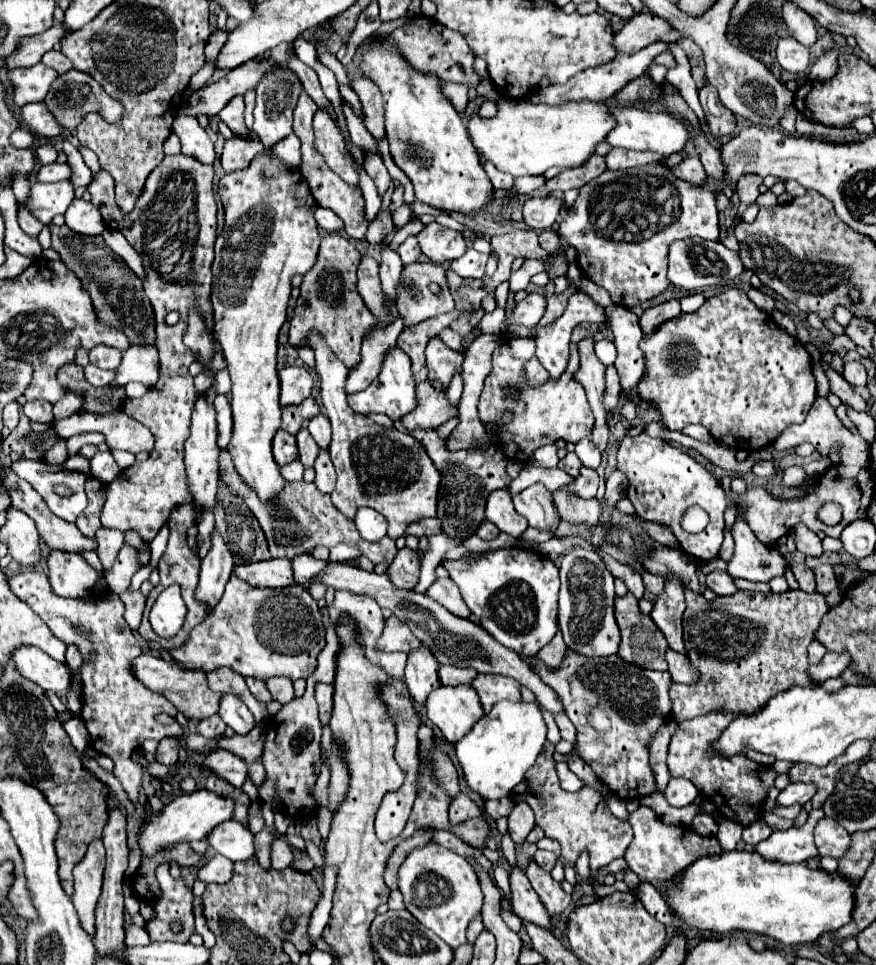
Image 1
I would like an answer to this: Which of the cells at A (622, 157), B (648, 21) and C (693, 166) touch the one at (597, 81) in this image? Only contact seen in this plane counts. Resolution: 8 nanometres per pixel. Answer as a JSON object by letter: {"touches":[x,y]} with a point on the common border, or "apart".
{"A":"apart","B":{"touches":[644,47]},"C":"apart"}

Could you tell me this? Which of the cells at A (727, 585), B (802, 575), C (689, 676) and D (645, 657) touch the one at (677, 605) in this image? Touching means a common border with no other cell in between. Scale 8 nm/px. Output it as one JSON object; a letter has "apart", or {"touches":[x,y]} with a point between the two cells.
{"A":"apart","B":"apart","C":{"touches":[677,651]},"D":{"touches":[660,630]}}

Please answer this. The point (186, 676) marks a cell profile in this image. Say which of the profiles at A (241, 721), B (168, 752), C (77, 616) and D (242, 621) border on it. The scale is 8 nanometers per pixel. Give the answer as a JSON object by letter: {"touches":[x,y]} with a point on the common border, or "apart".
{"A":{"touches":[218,703]},"B":"apart","C":{"touches":[146,686]},"D":{"touches":[197,669]}}

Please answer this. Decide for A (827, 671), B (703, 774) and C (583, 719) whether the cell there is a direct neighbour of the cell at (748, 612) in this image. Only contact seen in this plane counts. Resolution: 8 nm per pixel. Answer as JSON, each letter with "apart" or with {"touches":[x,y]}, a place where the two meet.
{"A":{"touches":[810,675]},"B":{"touches":[708,713]},"C":{"touches":[671,701]}}

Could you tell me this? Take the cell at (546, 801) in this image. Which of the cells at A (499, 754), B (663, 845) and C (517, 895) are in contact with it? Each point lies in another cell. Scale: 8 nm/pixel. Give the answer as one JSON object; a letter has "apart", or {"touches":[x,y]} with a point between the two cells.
{"A":{"touches":[533,764]},"B":{"touches":[632,837]},"C":"apart"}

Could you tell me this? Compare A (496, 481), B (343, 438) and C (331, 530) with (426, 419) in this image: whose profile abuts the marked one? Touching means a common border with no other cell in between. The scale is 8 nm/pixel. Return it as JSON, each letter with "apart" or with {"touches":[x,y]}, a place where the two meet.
{"A":{"touches":[423,429]},"B":{"touches":[404,429]},"C":"apart"}

